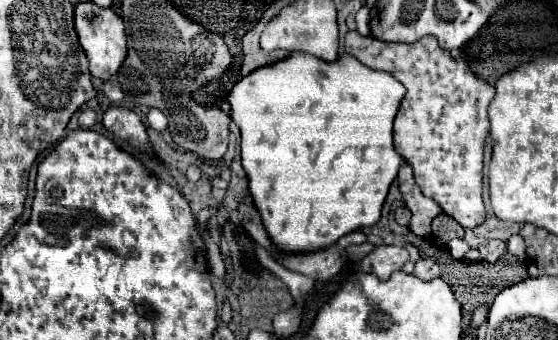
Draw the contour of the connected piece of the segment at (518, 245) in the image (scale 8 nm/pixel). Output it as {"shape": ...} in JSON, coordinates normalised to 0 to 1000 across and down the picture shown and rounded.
{"shape":[[[927,688],[927,694],[919,694],[916,706],[909,712],[910,741],[928,753],[934,762],[943,762],[943,735],[941,735],[941,712],[937,712],[937,700]]]}

